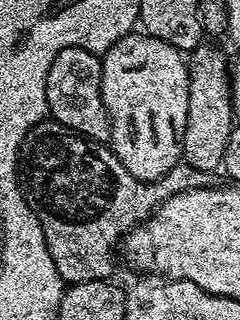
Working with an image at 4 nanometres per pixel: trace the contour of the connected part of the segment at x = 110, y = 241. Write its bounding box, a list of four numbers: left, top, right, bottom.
[17,119,217,285]

